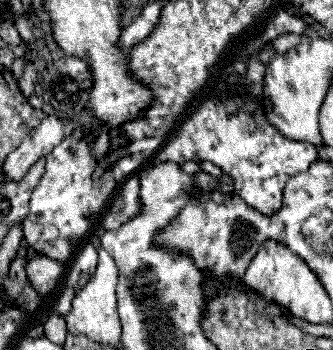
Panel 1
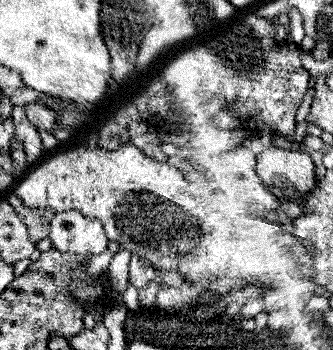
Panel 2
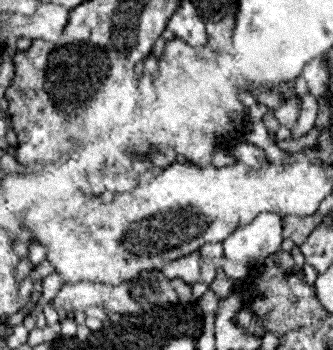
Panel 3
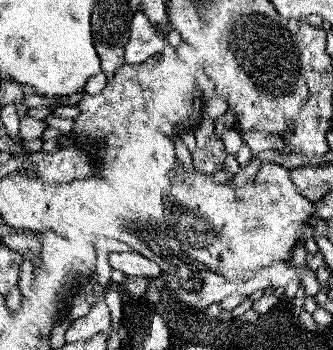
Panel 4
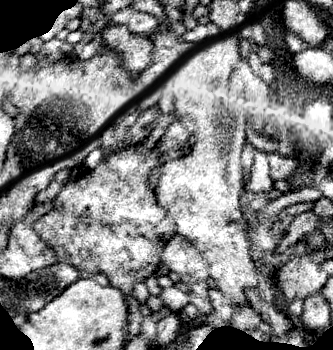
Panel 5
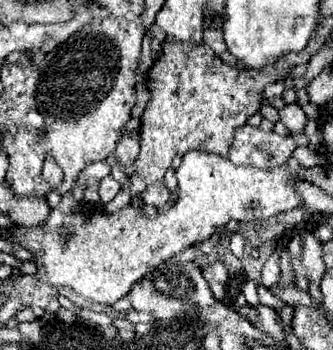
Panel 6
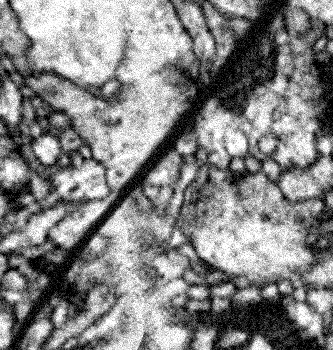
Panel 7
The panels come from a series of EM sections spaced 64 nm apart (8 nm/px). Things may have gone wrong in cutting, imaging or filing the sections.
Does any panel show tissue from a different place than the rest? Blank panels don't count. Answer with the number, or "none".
1

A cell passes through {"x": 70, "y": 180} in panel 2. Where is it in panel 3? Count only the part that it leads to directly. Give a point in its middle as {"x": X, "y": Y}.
{"x": 110, "y": 239}

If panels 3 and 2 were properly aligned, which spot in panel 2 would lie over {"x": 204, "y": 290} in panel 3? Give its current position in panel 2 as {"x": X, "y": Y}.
{"x": 119, "y": 291}

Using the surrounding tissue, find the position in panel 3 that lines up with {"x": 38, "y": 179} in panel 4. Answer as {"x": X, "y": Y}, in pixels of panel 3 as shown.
{"x": 278, "y": 170}

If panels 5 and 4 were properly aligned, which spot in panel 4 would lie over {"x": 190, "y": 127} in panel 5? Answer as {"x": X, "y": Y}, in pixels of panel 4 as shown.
{"x": 185, "y": 185}

